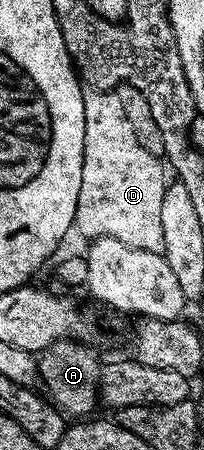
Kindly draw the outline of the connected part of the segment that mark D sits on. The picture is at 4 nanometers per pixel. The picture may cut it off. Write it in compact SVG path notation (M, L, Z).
M86 88L82 97L84 166L74 215L76 232L85 238L111 236L133 248L162 253L164 230L160 227L160 202L164 202L168 183L163 161L140 146L117 91L101 92Z

